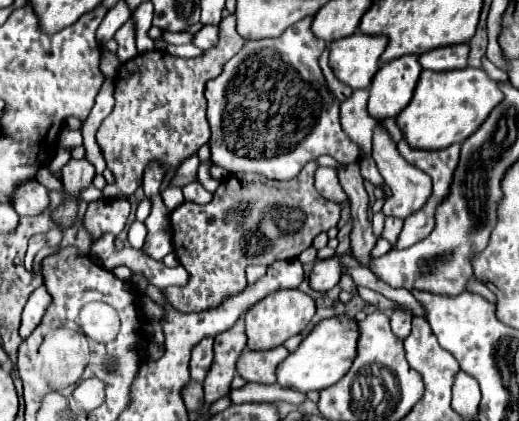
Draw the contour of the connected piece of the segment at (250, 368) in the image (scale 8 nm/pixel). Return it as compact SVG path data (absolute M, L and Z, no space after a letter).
M284 345L268 351L250 351L246 349L240 357L240 363L236 365L236 371L242 379L252 383L276 383L276 367L284 357L288 355L288 349Z

